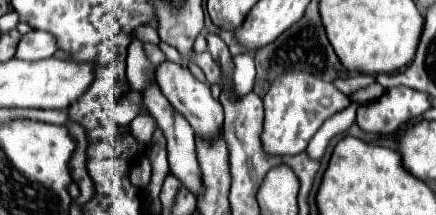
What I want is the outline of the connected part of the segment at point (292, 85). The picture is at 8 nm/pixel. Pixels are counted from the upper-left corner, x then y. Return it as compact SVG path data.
M285 71L281 73L269 87L267 95L263 97L265 103L265 127L261 133L263 149L271 155L297 155L307 149L309 139L317 133L323 121L337 111L358 104L349 103L347 95L335 89L333 83L319 79L307 71Z

